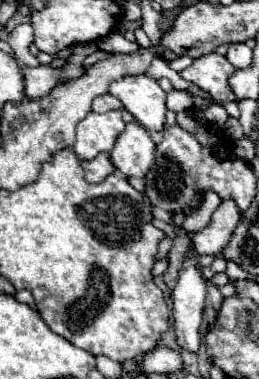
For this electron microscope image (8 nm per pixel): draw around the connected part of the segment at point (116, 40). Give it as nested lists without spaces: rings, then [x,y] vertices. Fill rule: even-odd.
[[[113,32],[113,34],[109,34],[109,36],[105,36],[105,38],[101,38],[99,42],[97,42],[97,46],[101,48],[101,50],[105,50],[105,52],[117,52],[117,54],[135,54],[139,48],[137,48],[137,44],[131,44],[131,42],[127,42],[121,34],[117,34],[117,32]]]

